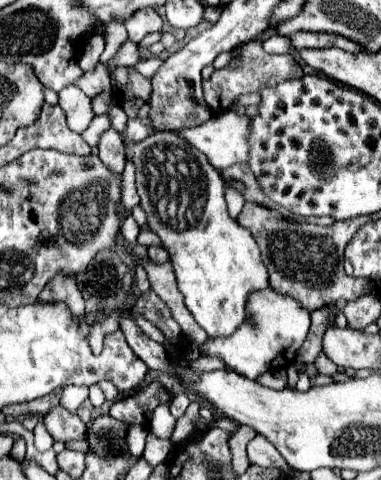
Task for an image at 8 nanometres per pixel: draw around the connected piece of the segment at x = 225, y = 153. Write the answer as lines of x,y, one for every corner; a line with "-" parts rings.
228,110
220,116
212,116
206,124
180,130
178,134
206,154
210,164
218,170
236,162
248,162
248,116
244,114

